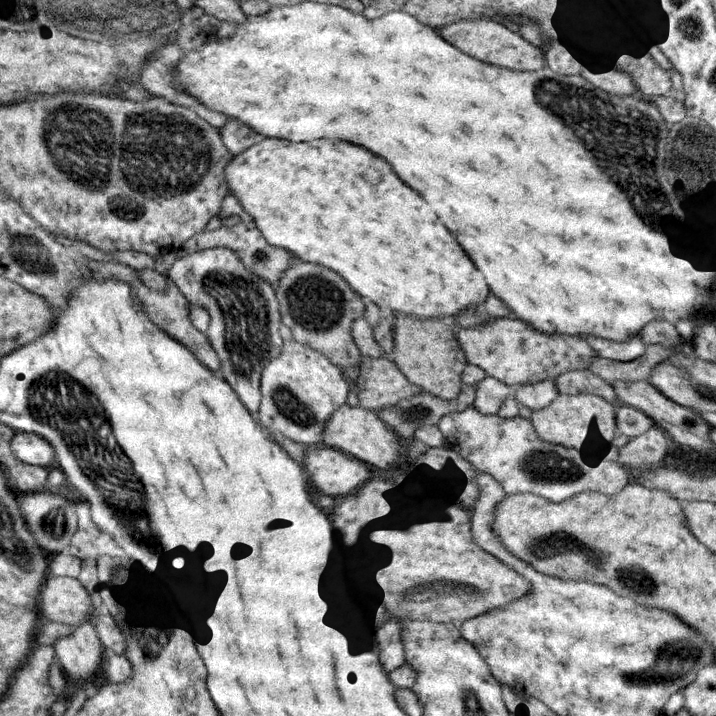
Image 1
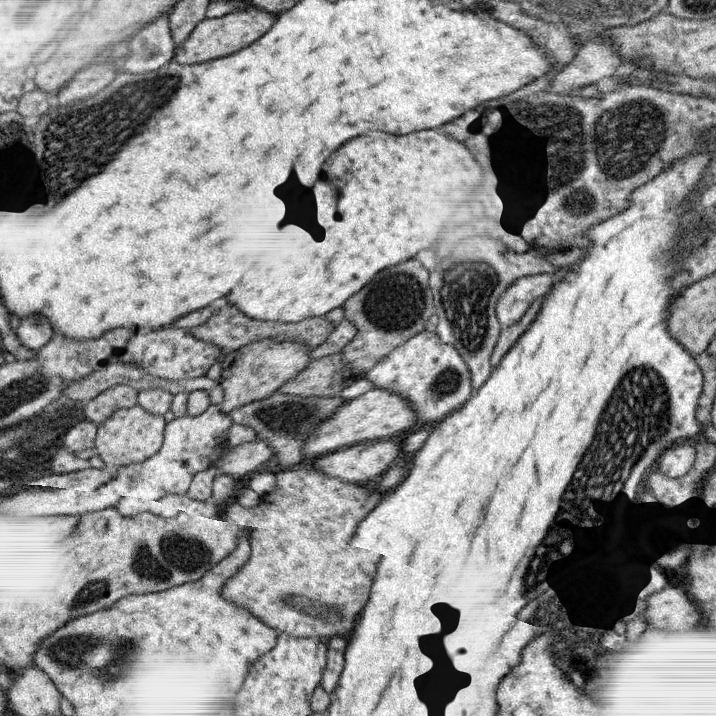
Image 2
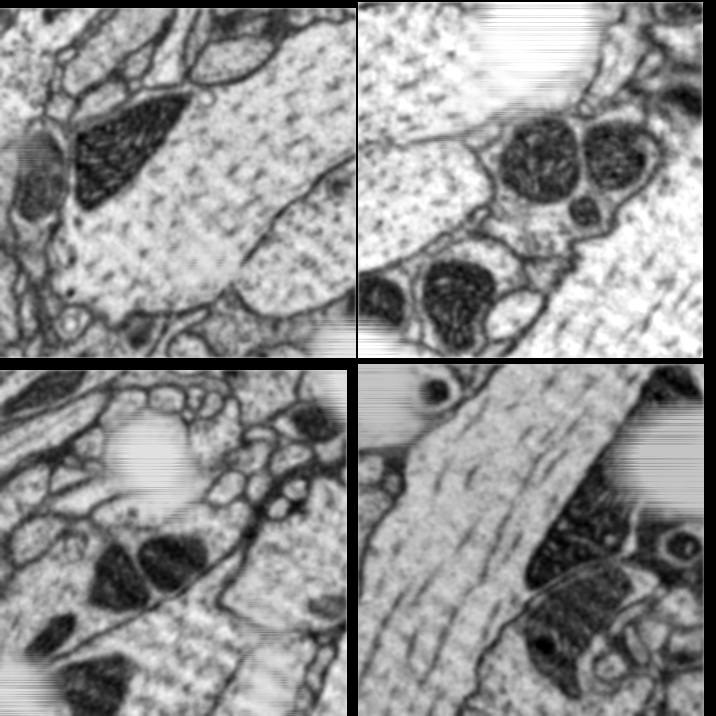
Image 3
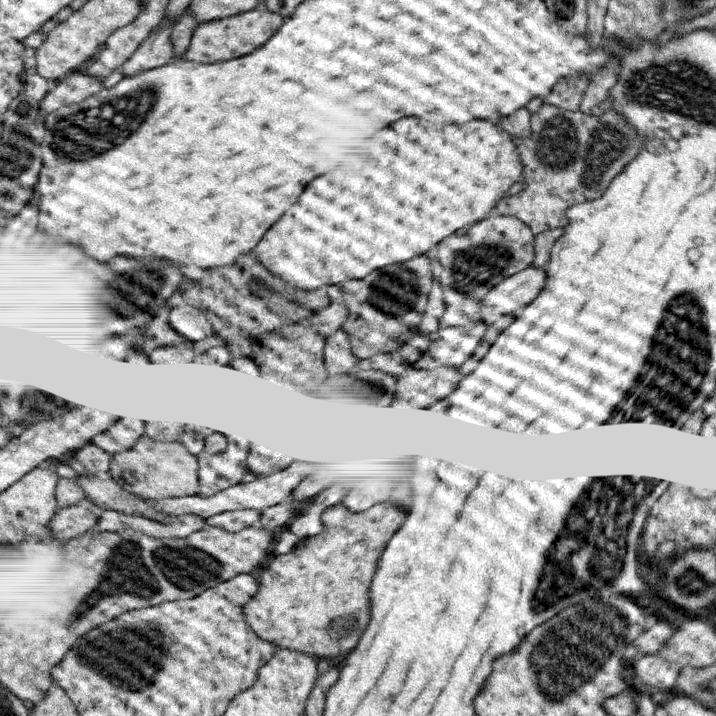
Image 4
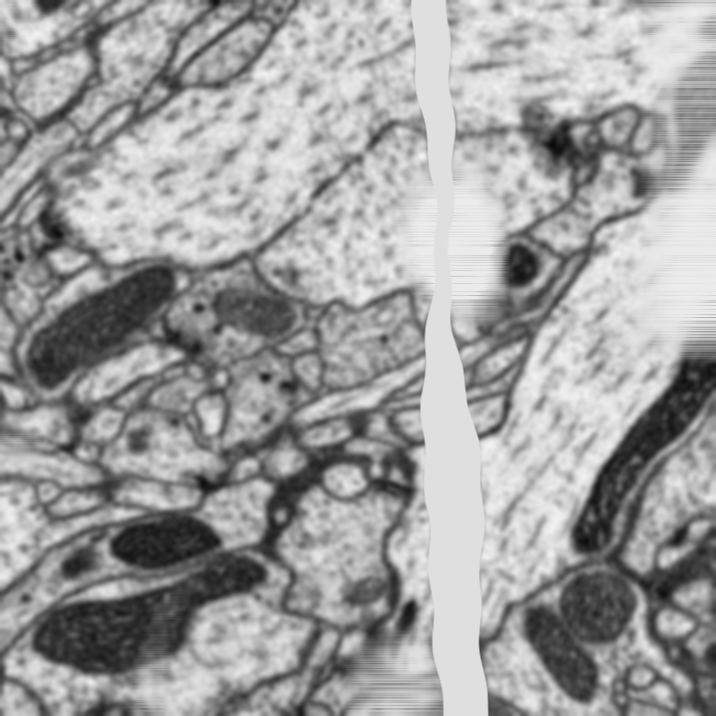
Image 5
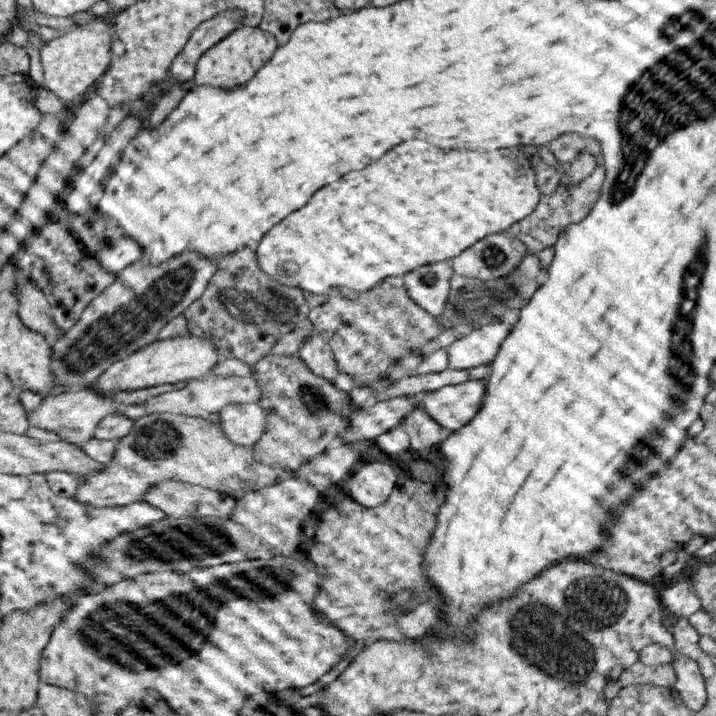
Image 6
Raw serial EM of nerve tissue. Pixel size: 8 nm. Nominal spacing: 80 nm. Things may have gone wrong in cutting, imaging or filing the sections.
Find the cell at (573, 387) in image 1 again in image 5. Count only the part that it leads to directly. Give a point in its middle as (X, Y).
(104, 424)

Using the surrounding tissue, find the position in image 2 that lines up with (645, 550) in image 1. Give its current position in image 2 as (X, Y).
(93, 558)

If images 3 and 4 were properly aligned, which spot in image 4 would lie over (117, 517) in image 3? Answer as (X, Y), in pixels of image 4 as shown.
(129, 524)

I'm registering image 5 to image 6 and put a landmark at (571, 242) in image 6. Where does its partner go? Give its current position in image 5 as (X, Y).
(615, 236)

